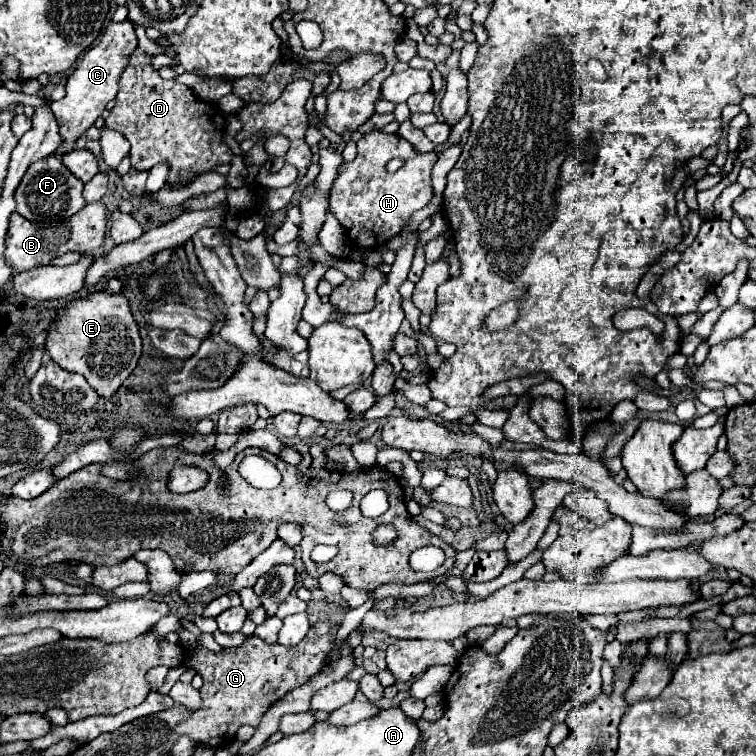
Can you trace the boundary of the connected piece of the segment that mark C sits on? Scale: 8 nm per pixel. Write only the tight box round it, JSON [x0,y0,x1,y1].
[52,19,138,155]

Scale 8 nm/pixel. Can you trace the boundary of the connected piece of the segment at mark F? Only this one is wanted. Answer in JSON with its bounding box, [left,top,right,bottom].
[14,155,86,223]

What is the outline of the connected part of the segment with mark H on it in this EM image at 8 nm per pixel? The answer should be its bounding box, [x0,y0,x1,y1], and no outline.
[330,131,438,247]

